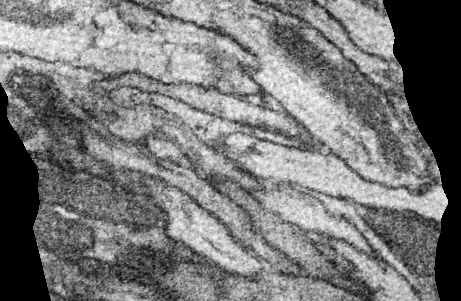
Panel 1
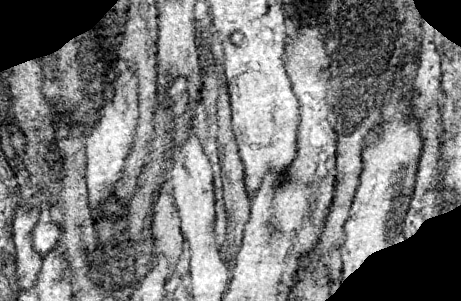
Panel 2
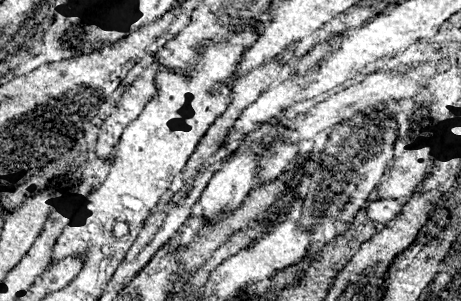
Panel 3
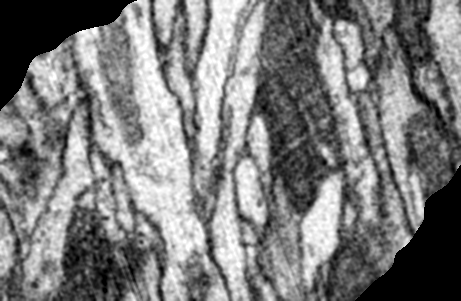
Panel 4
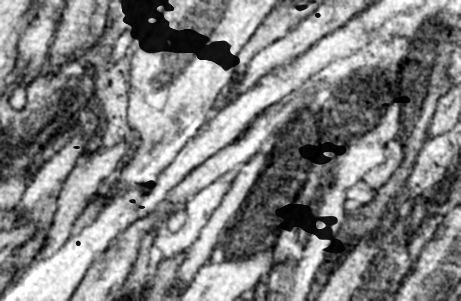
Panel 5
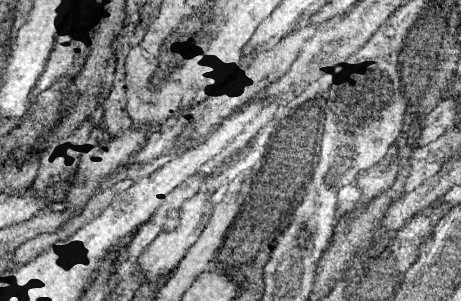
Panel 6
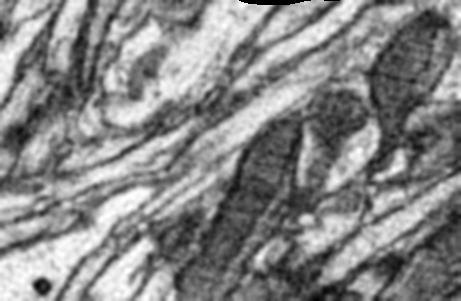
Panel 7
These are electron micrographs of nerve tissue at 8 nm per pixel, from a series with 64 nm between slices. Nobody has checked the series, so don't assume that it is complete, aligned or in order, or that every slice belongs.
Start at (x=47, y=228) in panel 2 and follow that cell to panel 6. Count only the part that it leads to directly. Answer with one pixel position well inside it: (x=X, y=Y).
(x=352, y=193)

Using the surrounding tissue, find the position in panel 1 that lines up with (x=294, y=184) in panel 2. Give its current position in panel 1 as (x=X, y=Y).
(x=286, y=63)

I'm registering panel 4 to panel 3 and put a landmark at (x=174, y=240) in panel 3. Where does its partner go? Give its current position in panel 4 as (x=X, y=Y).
(x=250, y=245)

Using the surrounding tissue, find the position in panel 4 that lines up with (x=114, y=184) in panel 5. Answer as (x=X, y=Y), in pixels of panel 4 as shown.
(x=173, y=257)

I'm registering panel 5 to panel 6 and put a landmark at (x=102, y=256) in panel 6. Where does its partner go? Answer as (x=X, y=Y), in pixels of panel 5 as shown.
(x=102, y=256)

